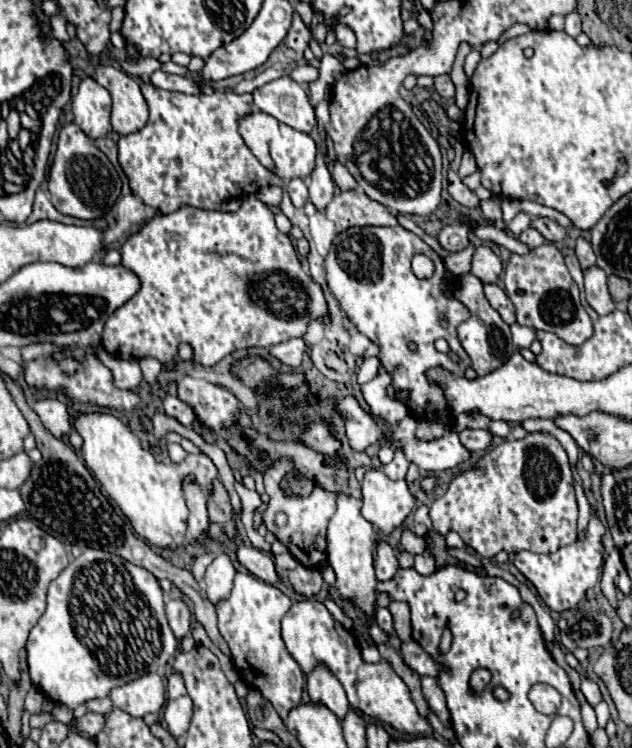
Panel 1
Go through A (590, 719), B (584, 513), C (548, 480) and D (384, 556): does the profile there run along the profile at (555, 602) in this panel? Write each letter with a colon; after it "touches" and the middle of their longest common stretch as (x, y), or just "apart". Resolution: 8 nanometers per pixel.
A: apart
B: touches (586, 526)
C: touches (548, 553)
D: apart

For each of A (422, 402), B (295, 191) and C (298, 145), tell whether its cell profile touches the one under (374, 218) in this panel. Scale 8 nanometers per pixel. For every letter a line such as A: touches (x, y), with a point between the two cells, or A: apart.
A: touches (368, 225)
B: apart
C: apart

